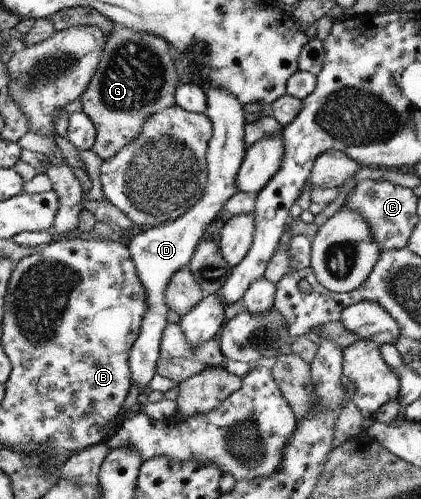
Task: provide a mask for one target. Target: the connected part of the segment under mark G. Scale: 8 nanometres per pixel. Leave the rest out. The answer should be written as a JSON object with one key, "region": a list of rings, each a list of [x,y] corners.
{"region":[[[114,25],[106,38],[98,68],[80,96],[82,112],[96,127],[94,154],[103,161],[118,154],[142,132],[146,118],[176,105],[174,94],[179,83],[170,44],[164,38]]]}

